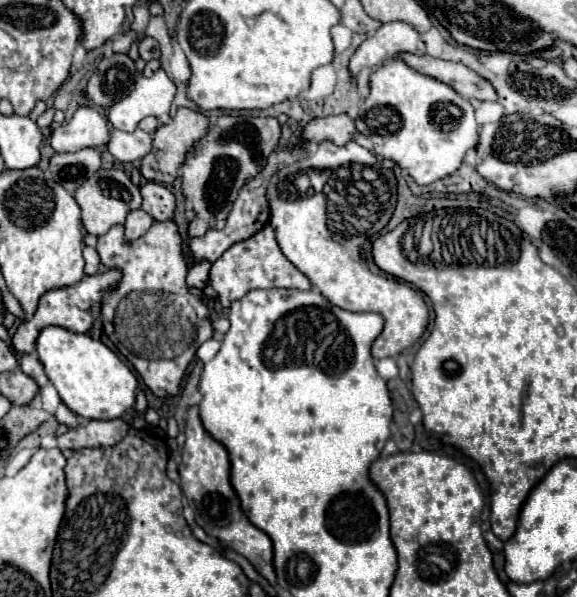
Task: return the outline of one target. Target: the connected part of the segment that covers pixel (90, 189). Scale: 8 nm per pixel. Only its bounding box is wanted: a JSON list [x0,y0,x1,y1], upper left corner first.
[76,170,140,236]

